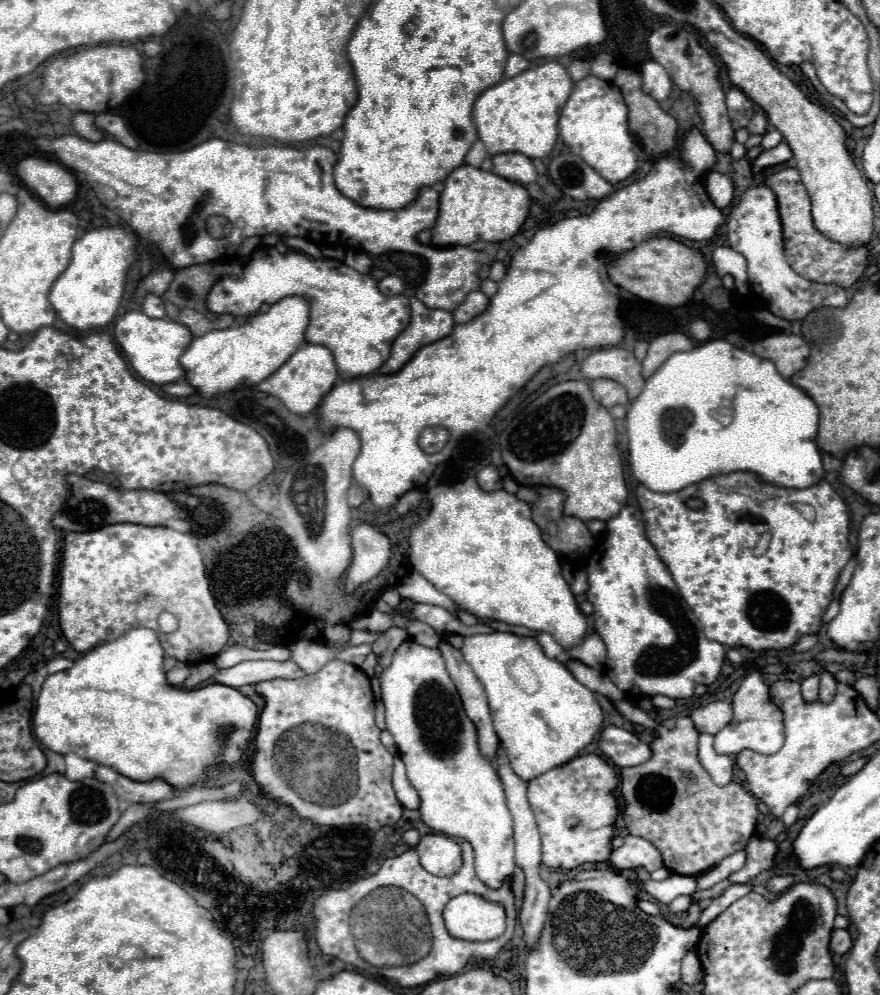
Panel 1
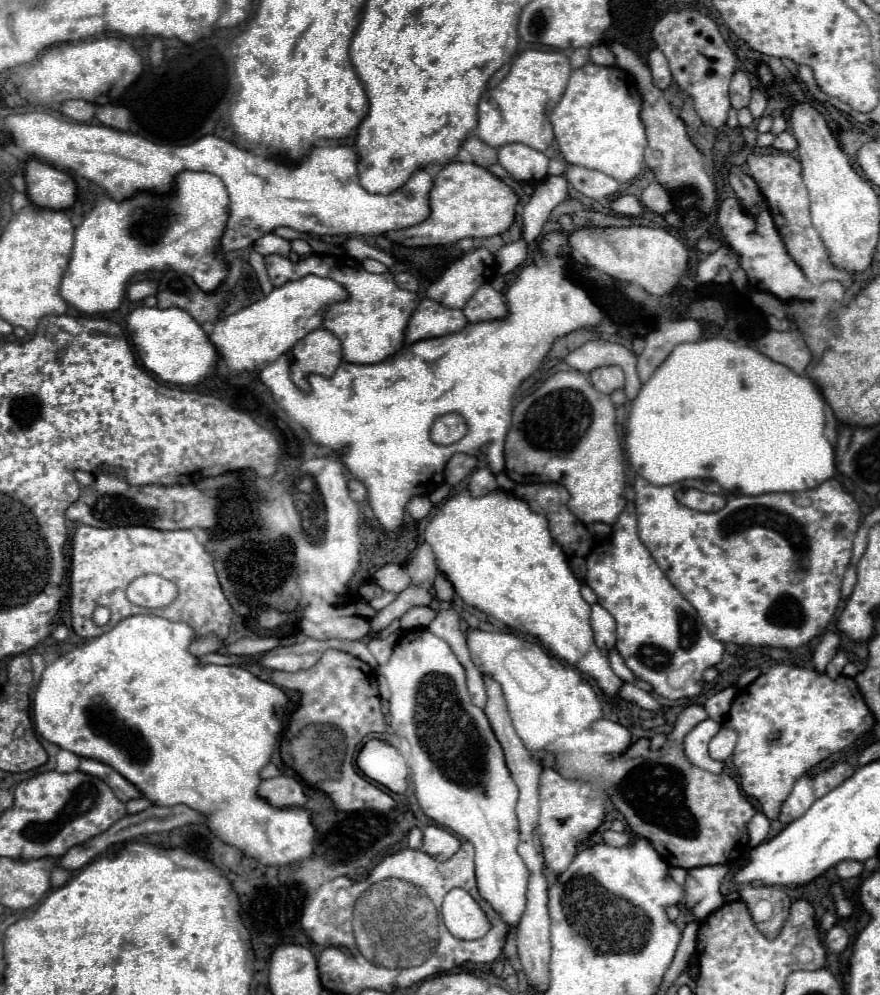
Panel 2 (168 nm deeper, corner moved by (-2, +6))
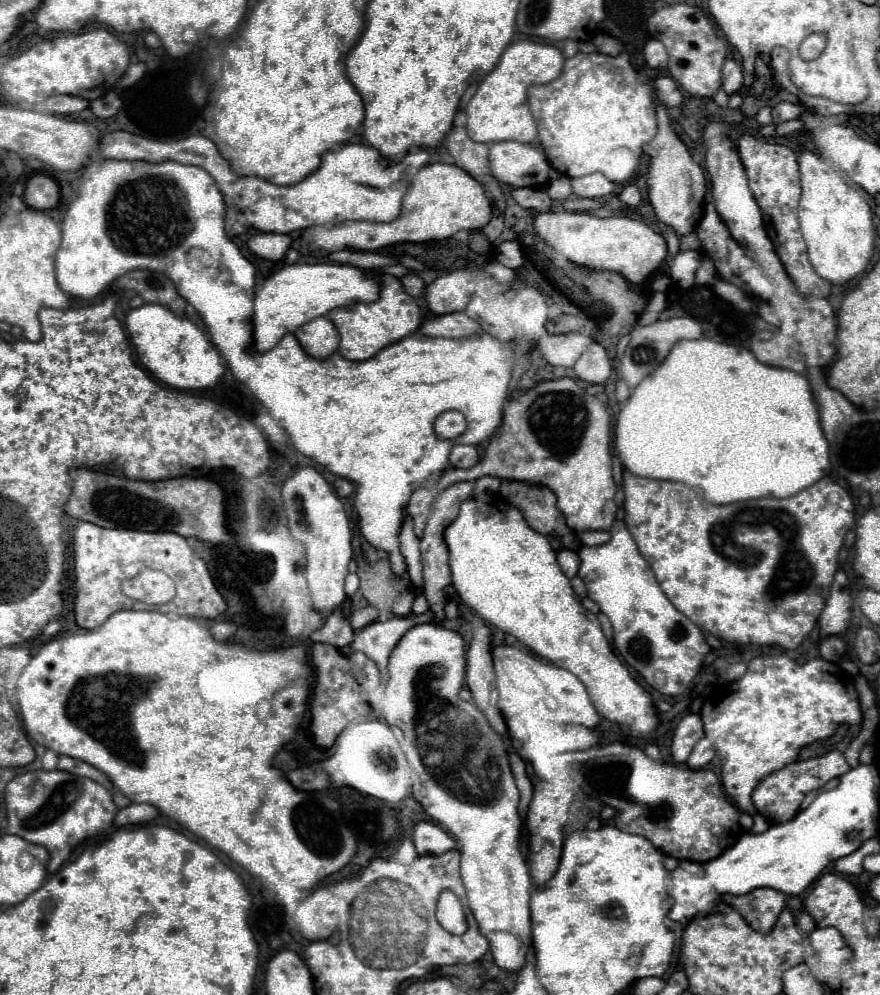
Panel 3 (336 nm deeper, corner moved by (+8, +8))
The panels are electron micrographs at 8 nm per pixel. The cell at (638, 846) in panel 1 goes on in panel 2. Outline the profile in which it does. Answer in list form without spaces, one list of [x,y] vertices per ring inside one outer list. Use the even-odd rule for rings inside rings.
[[[604,831],[604,843],[608,843],[608,845],[612,845],[612,847],[624,847],[624,845],[628,845],[630,841],[634,841],[636,839],[636,835],[632,835],[630,831],[622,831],[622,833],[616,833],[616,831]]]

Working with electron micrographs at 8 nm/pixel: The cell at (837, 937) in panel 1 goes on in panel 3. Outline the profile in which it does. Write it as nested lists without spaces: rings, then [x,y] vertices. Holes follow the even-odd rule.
[[[816,927],[810,933],[810,945],[816,951],[816,955],[820,957],[820,961],[826,965],[838,967],[838,965],[846,963],[852,955],[852,951],[844,943],[840,931],[836,931],[834,927]]]

